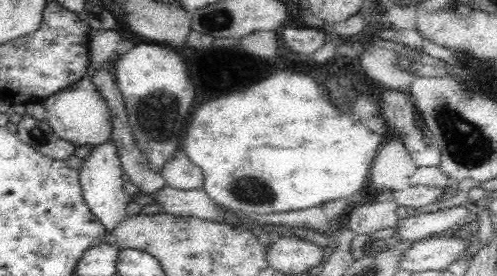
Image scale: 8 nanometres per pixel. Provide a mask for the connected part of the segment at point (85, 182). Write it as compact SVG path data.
M112 142L93 147L92 153L84 159L84 163L78 171L82 197L91 214L96 217L107 233L112 233L124 218L129 217L127 208L129 208L130 197L123 191L124 182L120 177L122 174Z

